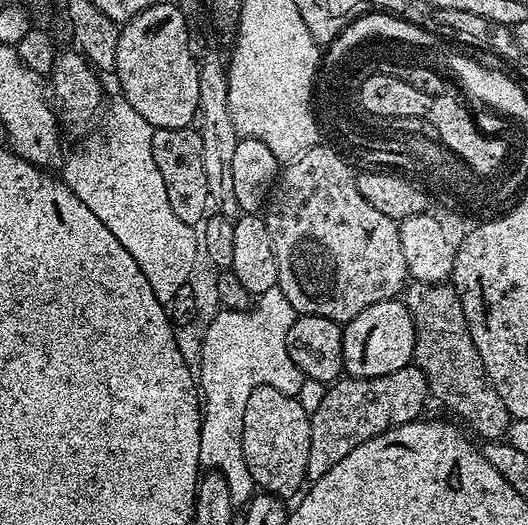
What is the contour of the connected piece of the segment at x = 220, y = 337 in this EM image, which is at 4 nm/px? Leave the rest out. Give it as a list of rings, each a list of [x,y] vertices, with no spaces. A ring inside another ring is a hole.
[[[278,285],[268,288],[268,292],[257,295],[256,301],[247,310],[222,308],[218,312],[219,314],[206,326],[206,335],[202,338],[202,371],[199,369],[196,374],[197,381],[200,383],[202,408],[200,460],[206,470],[215,470],[220,472],[220,476],[224,476],[232,504],[235,508],[242,508],[256,493],[252,472],[248,472],[248,464],[244,460],[242,447],[244,407],[248,405],[248,396],[252,396],[252,392],[261,386],[271,386],[276,388],[276,392],[297,396],[304,376],[300,368],[292,364],[286,351],[288,328],[292,328],[296,315],[292,304],[288,304],[288,296],[284,296],[284,292]]]

